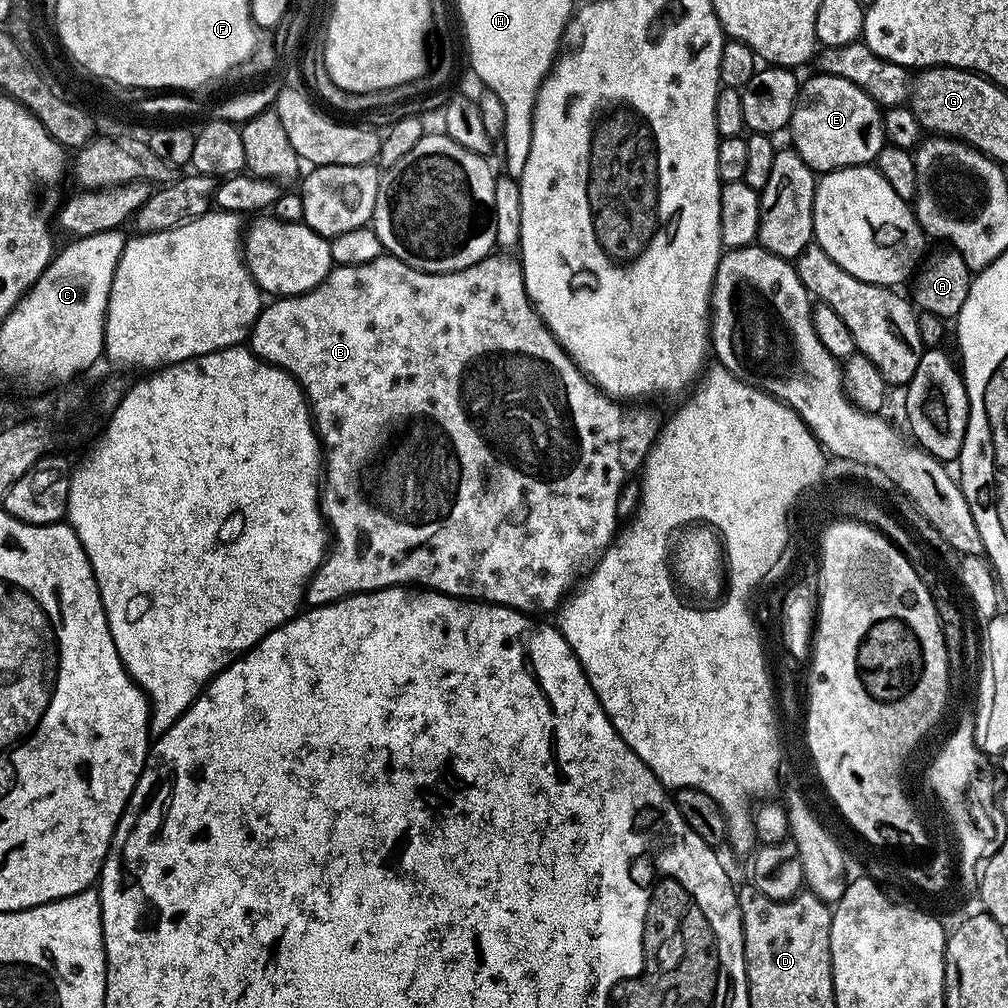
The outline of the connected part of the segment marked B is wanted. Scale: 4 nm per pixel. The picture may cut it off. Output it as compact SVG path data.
M381 254L374 258L374 262L362 262L354 266L338 264L329 272L327 278L317 288L311 288L309 292L303 292L301 296L282 296L264 306L256 321L250 329L250 347L259 360L265 360L267 364L278 366L286 370L300 384L304 391L304 397L308 400L308 406L312 413L316 434L322 445L322 511L325 521L330 529L330 547L323 564L308 581L304 590L303 603L308 608L321 608L327 604L333 604L347 596L353 596L356 592L376 592L380 588L394 588L397 586L419 586L424 590L445 592L448 596L458 596L470 600L478 600L490 604L500 604L504 608L515 608L516 611L525 614L537 614L536 612L552 612L563 605L566 597L573 591L574 585L591 569L592 565L603 556L608 545L612 543L618 532L618 498L622 493L623 484L633 479L643 469L644 459L650 454L657 436L662 427L661 417L656 417L644 406L633 406L628 402L621 402L601 392L572 361L572 357L554 338L551 330L544 325L544 319L536 313L535 306L530 302L524 285L524 271L520 268L520 261L515 255L499 256L493 254L474 262L474 266L466 266L462 270L453 272L423 272L410 267L396 256Z

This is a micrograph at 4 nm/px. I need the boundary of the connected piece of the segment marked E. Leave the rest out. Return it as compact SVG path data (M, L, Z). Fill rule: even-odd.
M815 74L800 86L800 99L796 101L796 109L792 115L790 133L792 132L791 147L812 167L813 172L823 174L833 172L836 168L854 168L868 166L876 159L876 155L884 149L884 112L866 90L854 86L846 78Z

